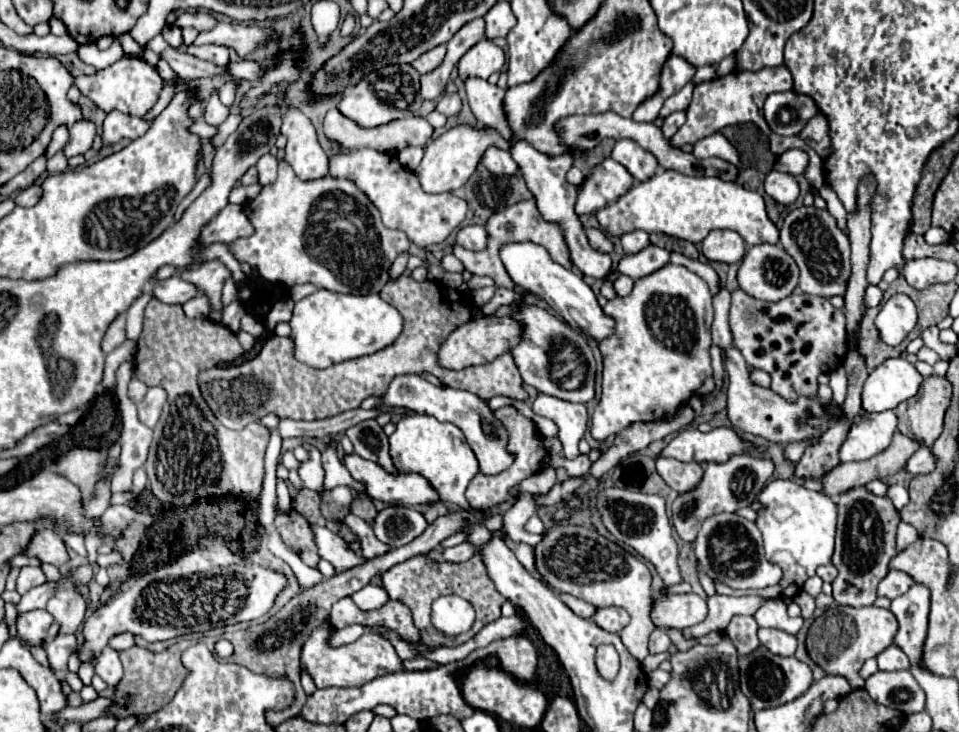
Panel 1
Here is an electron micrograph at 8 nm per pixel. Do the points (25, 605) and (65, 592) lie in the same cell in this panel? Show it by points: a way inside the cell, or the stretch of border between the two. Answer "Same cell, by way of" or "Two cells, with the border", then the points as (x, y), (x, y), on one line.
Two cells, with the border (47, 609), (48, 600), (52, 597), (53, 591), (57, 586), (56, 582)

